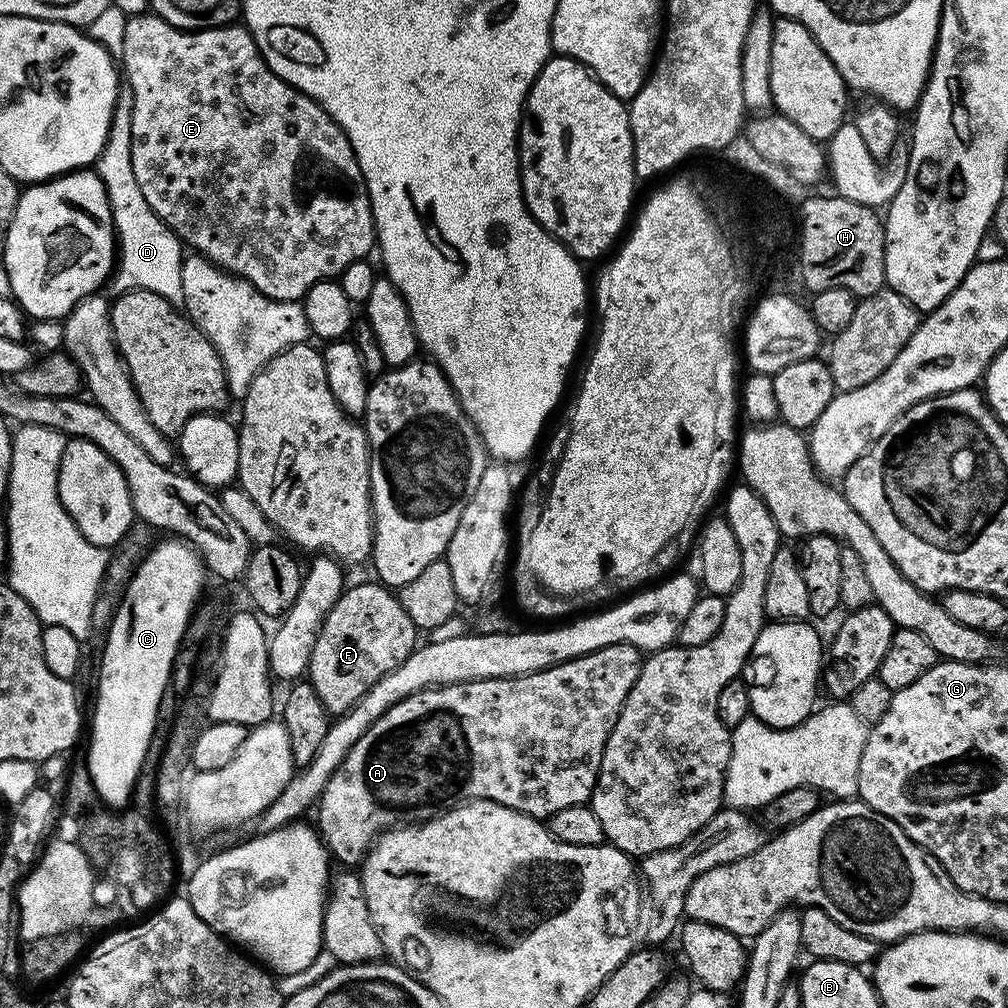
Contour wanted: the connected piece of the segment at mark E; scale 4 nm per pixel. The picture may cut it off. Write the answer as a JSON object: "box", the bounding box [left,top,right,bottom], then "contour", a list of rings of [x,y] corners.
{"box":[118,14,377,302],"contour":[[[155,14],[128,18],[126,38],[122,38],[118,60],[122,65],[126,87],[132,91],[130,162],[134,165],[138,190],[142,190],[142,198],[150,202],[150,210],[154,210],[154,214],[158,214],[164,225],[175,232],[189,249],[205,256],[217,268],[250,282],[266,298],[300,302],[310,286],[339,277],[346,266],[365,259],[369,255],[367,252],[377,247],[376,219],[372,216],[372,203],[368,197],[364,175],[358,166],[358,158],[344,131],[332,121],[326,110],[322,110],[322,106],[318,106],[318,102],[314,102],[307,94],[299,92],[270,70],[268,63],[260,56],[258,46],[247,27],[236,27],[185,30],[170,26],[170,22]]]}

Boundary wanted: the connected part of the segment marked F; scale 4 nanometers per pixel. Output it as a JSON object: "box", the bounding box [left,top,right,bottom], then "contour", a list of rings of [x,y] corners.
{"box":[306,583,418,718],"contour":[[[379,583],[356,584],[353,588],[343,589],[338,602],[324,616],[324,624],[316,636],[314,650],[310,654],[310,662],[306,678],[318,690],[318,698],[322,698],[322,706],[326,706],[329,717],[335,718],[348,712],[361,698],[386,674],[390,674],[418,647],[418,629],[410,622],[410,614],[402,610],[400,597],[393,589]]]}

